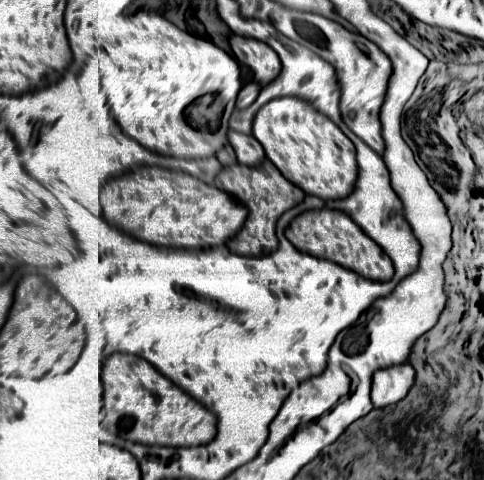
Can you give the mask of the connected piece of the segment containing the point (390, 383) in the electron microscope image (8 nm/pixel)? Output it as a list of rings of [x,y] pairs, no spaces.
[[[396,364],[382,368],[372,378],[372,404],[374,408],[384,408],[406,398],[414,384],[414,368],[406,364]]]

